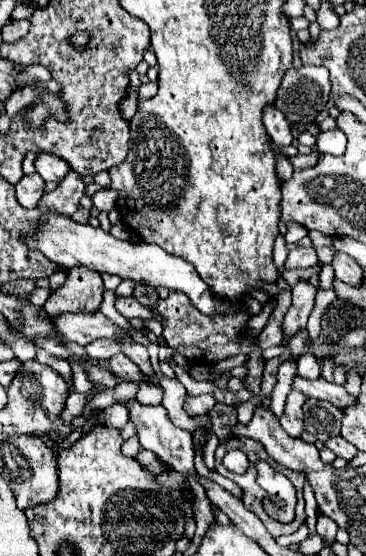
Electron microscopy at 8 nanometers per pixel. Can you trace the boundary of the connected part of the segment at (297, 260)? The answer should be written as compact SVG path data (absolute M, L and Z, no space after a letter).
M296 247L290 251L286 259L286 269L298 269L298 267L312 267L318 263L318 255L314 247Z

